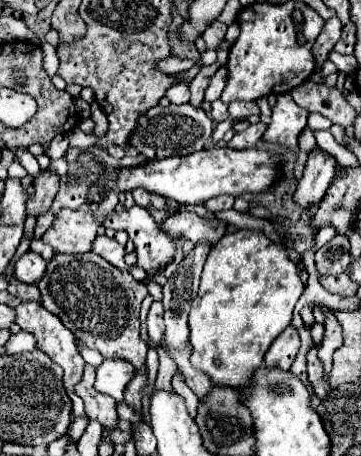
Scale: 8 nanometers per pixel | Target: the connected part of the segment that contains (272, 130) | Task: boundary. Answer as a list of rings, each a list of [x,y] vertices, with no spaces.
[[[281,93],[277,95],[277,103],[273,105],[273,115],[271,123],[265,131],[265,141],[273,145],[281,145],[285,149],[291,149],[297,153],[297,137],[307,127],[307,111],[295,105],[291,99],[291,93]]]

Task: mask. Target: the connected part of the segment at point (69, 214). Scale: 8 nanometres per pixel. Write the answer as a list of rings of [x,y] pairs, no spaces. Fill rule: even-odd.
[[[111,193],[105,197],[101,205],[83,203],[77,211],[61,209],[57,213],[55,225],[43,235],[43,241],[51,245],[57,253],[85,253],[91,251],[93,239],[97,237],[97,229],[101,219],[115,209],[119,203],[117,195]]]

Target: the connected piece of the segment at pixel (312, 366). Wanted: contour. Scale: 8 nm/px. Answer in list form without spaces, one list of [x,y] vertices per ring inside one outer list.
[[[313,345],[313,347],[309,349],[309,353],[307,353],[307,379],[309,379],[311,387],[313,387],[315,397],[323,399],[323,397],[327,395],[327,377],[325,377],[321,359],[317,357],[315,345]]]

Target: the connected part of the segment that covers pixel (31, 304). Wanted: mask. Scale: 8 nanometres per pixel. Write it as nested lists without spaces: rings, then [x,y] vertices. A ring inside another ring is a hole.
[[[27,301],[27,303],[17,305],[17,307],[15,307],[15,313],[17,313],[17,315],[15,315],[15,323],[17,323],[23,331],[31,333],[31,335],[35,337],[37,349],[43,351],[53,363],[57,363],[57,365],[63,369],[63,373],[65,373],[65,377],[63,377],[65,389],[67,389],[67,391],[73,391],[75,385],[81,381],[83,369],[85,369],[85,361],[83,361],[83,357],[79,355],[75,335],[59,321],[59,317],[55,317],[53,313],[47,313],[47,309],[43,309],[43,305],[39,305],[37,301]]]

